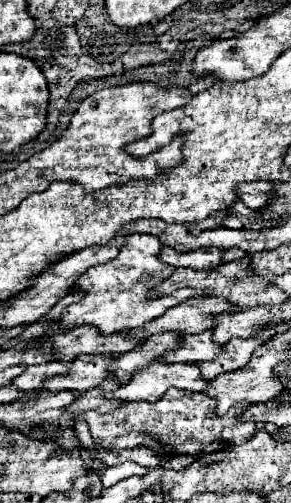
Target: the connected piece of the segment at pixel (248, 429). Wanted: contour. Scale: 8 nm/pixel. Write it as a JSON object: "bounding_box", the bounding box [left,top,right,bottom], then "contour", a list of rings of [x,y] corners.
{"bounding_box":[84,389,256,455],"contour":[[[168,389],[160,403],[128,403],[118,407],[112,413],[84,413],[90,435],[94,439],[96,451],[122,451],[144,445],[152,449],[156,455],[194,455],[208,447],[216,439],[224,439],[226,445],[240,445],[252,433],[256,433],[256,423],[242,423],[240,413],[248,405],[240,405],[240,409],[230,409],[226,415],[216,415],[212,411],[212,399],[204,393],[184,391],[184,389]]]}

